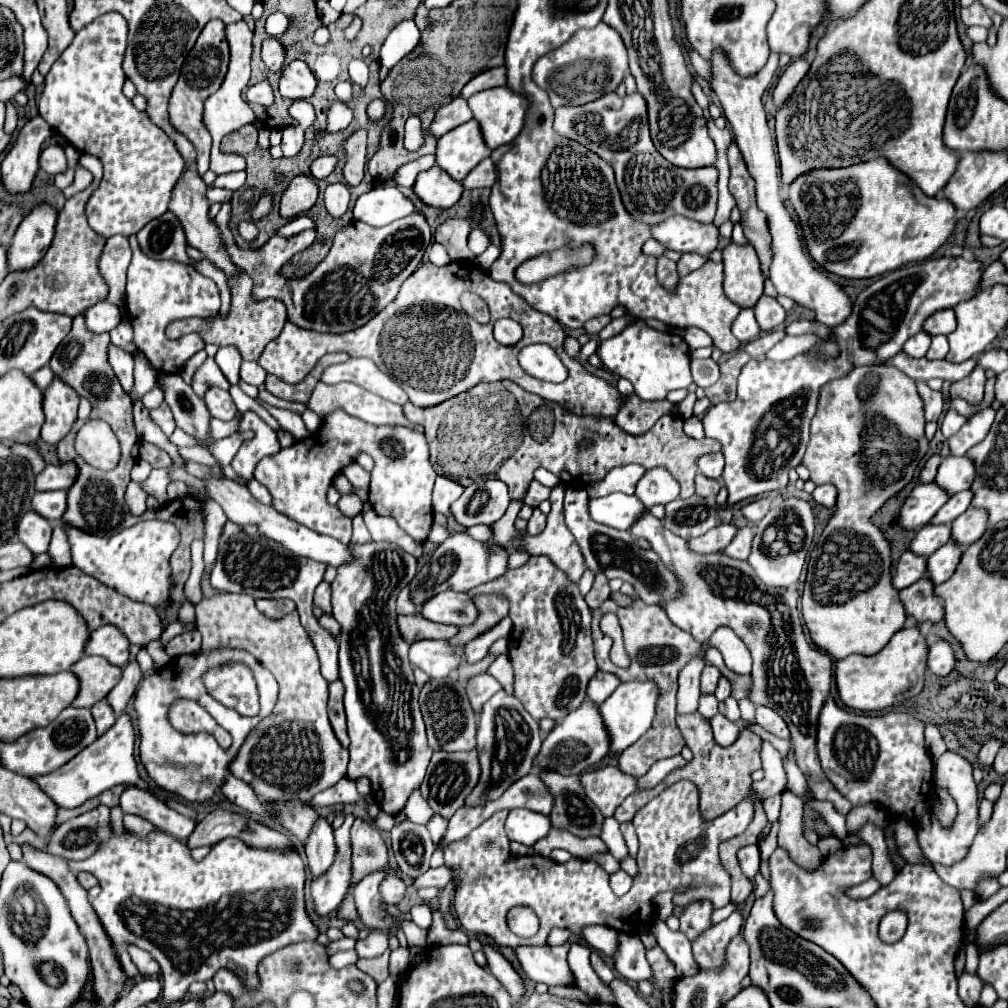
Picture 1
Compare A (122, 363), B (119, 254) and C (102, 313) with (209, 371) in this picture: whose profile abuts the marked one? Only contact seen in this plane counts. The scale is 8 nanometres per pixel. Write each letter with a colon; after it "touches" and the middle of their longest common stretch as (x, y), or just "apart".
A: apart
B: apart
C: apart

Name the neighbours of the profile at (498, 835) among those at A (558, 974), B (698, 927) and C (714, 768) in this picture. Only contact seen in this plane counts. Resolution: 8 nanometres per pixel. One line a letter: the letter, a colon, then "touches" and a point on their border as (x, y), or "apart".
A: touches (530, 945)
B: touches (700, 899)
C: touches (699, 798)

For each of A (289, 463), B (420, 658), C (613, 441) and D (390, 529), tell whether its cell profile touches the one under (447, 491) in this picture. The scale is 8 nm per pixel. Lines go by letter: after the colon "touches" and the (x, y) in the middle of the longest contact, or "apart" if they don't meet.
A: touches (432, 494)
B: apart
C: touches (452, 479)
D: apart

